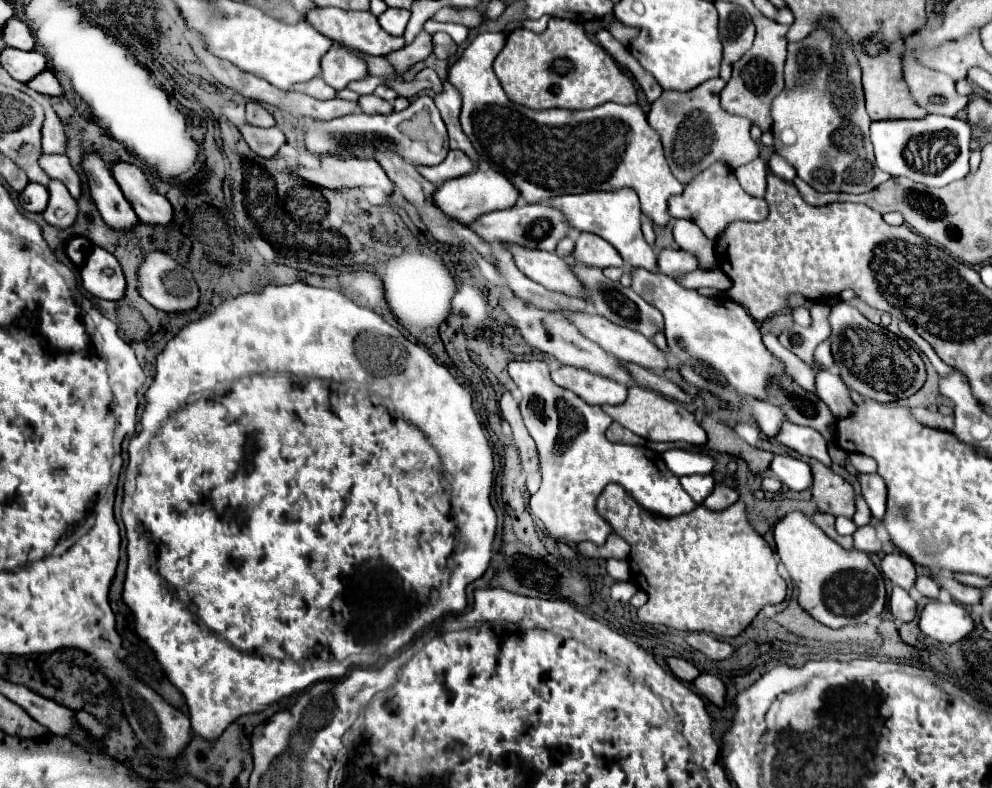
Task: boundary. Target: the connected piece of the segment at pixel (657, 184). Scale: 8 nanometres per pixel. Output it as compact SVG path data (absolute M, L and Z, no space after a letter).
M502 32L478 35L462 53L462 57L450 67L448 79L462 93L462 113L460 123L468 139L472 141L478 157L490 169L496 169L510 177L520 189L522 199L528 203L542 203L544 199L566 195L566 193L586 193L586 191L612 191L622 187L632 187L642 203L644 215L654 219L656 225L668 225L668 199L682 193L684 185L672 175L664 149L660 145L660 135L648 125L646 113L638 105L604 103L594 109L570 111L570 109L528 109L516 105L504 93L498 77L493 71L493 62L506 42Z

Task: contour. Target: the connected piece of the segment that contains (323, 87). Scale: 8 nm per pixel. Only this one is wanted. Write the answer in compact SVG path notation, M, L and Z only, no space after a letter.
M314 77L308 83L296 83L292 89L300 91L300 93L306 93L314 99L332 99L332 97L336 97L336 91L330 85L326 85L322 77Z

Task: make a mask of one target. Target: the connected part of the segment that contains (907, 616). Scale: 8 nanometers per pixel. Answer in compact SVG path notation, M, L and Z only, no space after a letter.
M894 587L890 595L890 611L896 621L912 621L916 617L916 601L908 595L906 589Z

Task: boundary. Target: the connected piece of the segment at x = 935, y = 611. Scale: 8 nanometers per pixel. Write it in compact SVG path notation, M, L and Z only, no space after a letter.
M932 601L922 609L920 629L936 641L956 643L974 629L974 621L960 603Z

